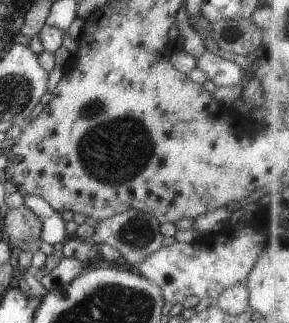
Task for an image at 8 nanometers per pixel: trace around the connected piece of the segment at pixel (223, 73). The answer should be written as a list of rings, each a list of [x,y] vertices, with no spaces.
[[[207,50],[205,54],[197,59],[197,68],[201,68],[208,80],[211,80],[216,86],[237,86],[242,78],[249,75],[249,72],[243,70],[239,65],[223,59]]]

